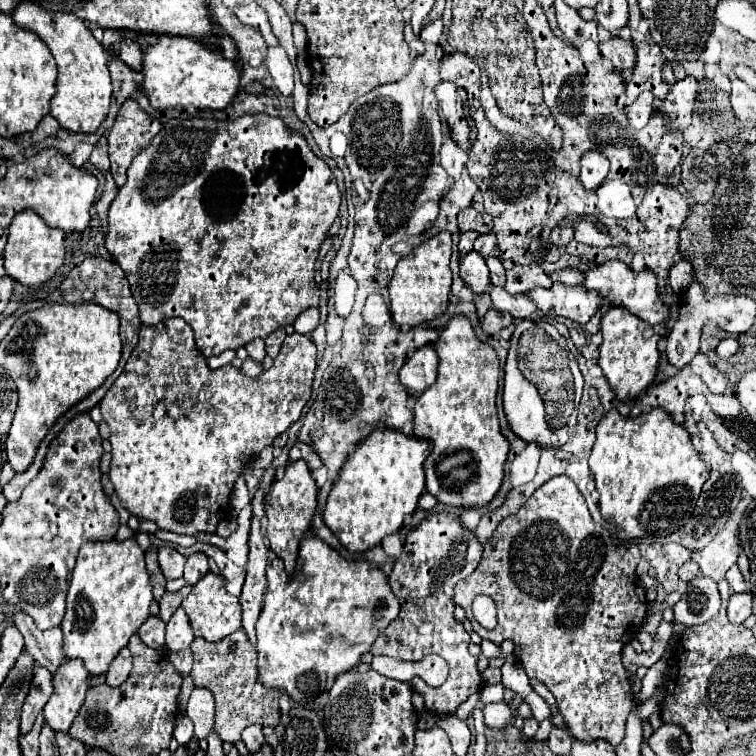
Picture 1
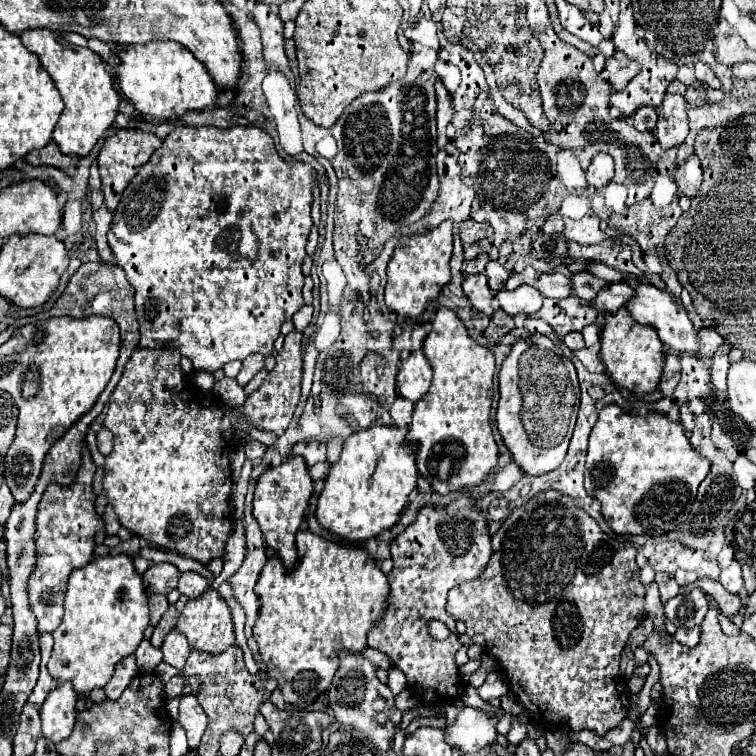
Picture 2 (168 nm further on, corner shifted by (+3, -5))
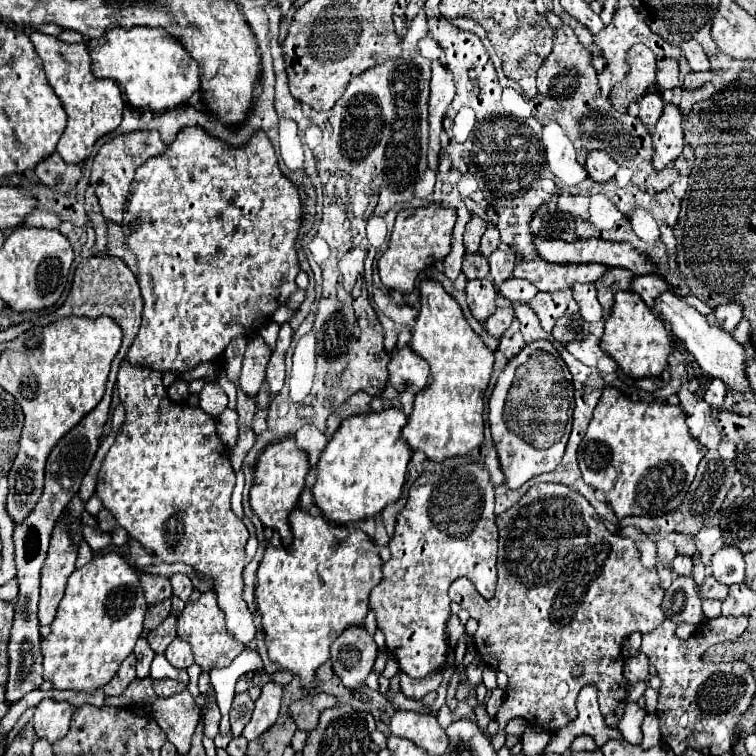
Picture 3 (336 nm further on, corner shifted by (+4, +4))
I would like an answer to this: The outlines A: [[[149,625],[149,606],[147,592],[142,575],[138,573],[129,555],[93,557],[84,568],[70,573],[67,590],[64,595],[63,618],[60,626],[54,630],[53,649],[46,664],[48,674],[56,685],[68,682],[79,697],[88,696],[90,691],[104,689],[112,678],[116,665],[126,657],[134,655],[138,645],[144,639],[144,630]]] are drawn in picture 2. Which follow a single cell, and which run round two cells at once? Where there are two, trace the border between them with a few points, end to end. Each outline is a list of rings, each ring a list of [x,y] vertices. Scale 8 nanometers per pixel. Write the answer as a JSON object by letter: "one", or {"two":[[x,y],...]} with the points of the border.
{"A":"one"}

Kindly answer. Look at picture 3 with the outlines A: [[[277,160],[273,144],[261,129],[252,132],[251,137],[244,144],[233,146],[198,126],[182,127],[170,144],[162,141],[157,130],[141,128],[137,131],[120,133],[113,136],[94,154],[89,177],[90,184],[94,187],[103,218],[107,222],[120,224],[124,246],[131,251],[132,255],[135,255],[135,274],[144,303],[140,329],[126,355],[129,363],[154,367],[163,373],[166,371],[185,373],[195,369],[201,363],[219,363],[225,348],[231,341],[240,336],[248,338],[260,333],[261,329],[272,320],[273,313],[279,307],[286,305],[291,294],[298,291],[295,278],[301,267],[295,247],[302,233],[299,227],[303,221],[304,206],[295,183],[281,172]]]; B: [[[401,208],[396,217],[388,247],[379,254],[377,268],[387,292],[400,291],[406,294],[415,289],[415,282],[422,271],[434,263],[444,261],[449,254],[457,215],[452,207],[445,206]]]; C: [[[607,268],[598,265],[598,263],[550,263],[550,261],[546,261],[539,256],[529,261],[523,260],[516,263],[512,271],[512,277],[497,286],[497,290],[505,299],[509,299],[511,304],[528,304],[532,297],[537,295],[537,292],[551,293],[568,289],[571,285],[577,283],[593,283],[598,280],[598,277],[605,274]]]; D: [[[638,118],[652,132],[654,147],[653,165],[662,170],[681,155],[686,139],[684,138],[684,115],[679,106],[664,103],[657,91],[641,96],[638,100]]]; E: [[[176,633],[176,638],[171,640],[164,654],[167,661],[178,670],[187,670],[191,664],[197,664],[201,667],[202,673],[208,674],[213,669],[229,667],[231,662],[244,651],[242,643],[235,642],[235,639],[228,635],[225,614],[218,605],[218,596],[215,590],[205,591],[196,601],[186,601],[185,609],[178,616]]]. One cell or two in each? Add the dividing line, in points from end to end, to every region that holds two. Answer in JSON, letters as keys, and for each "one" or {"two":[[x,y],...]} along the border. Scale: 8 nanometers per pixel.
{"A":{"two":[[166,144],[163,151],[150,156],[135,171],[123,203],[120,223]]},"B":"one","C":{"two":[[512,276],[526,278],[538,291]]},"D":{"two":[[665,103],[658,117],[652,131]]},"E":{"two":[[177,636],[180,636],[190,646],[194,663]]}}

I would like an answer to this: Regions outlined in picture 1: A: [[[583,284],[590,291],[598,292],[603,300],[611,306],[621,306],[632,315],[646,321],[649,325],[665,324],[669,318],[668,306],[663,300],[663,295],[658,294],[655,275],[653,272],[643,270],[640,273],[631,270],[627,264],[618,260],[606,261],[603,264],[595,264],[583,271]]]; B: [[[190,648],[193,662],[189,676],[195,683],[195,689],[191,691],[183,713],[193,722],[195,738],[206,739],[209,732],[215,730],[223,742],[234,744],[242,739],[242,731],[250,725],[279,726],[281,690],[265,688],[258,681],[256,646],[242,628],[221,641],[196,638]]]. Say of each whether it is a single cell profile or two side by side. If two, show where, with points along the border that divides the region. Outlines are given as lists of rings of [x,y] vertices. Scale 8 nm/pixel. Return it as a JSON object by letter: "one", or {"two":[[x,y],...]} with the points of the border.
{"A":"one","B":{"two":[[195,686],[207,688],[214,697],[214,729]]}}

